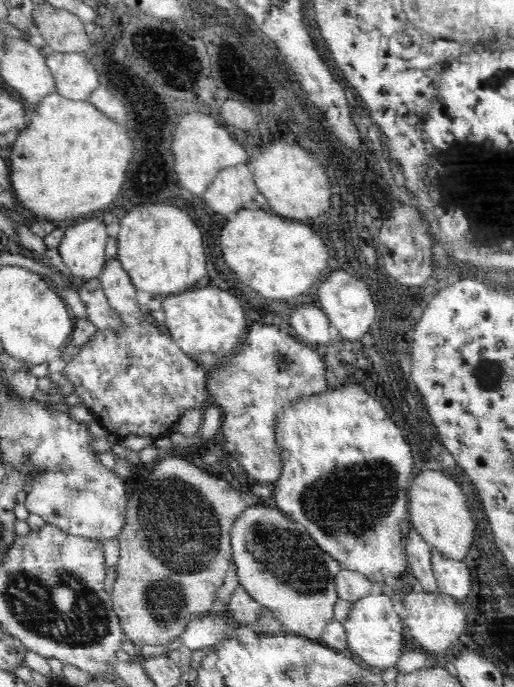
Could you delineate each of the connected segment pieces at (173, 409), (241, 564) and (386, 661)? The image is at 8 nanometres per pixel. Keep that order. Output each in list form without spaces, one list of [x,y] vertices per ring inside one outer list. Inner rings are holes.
[[[118,255],[108,258],[99,279],[110,305],[122,315],[122,319],[128,323],[128,328],[124,334],[98,330],[87,343],[83,344],[77,356],[67,357],[64,372],[74,383],[76,394],[83,398],[85,406],[90,408],[95,420],[108,428],[109,432],[119,436],[120,439],[132,435],[151,437],[155,441],[172,433],[186,410],[204,408],[207,405],[205,368],[186,354],[168,334],[164,334],[153,325],[138,304],[137,288]]]
[[[248,506],[231,526],[231,551],[237,565],[239,583],[260,605],[274,609],[286,628],[298,636],[318,641],[324,629],[335,619],[335,604],[339,596],[335,579],[343,566],[331,554],[322,550],[310,533],[282,515],[277,509],[266,506]]]
[[[366,595],[354,601],[350,616],[344,623],[348,631],[348,643],[354,653],[358,654],[369,666],[377,666],[381,669],[394,667],[406,649],[408,638],[407,630],[404,624],[405,620],[394,611],[393,600],[396,597],[384,595]]]

